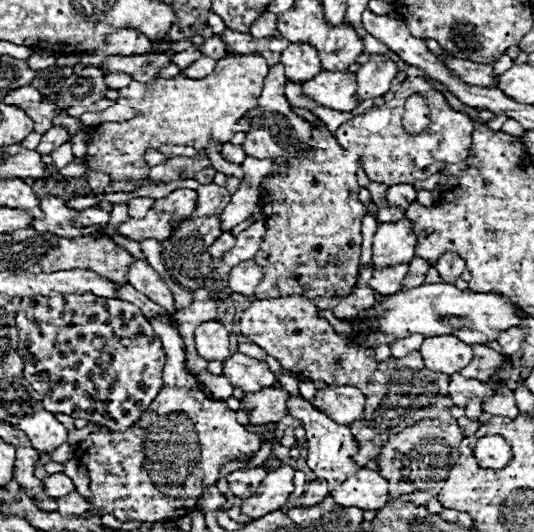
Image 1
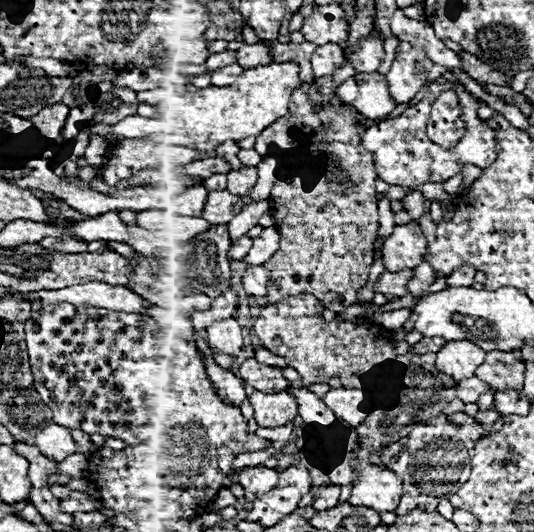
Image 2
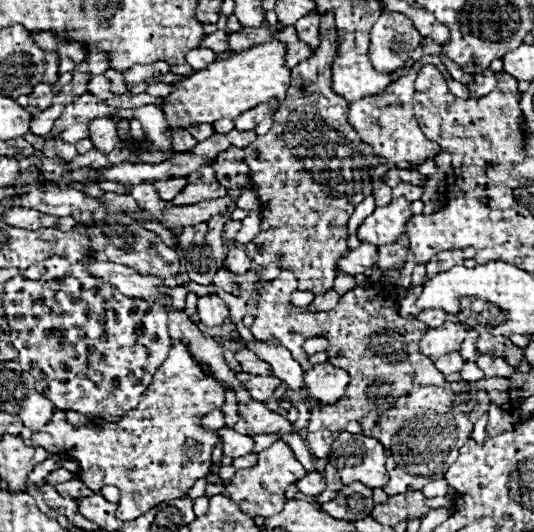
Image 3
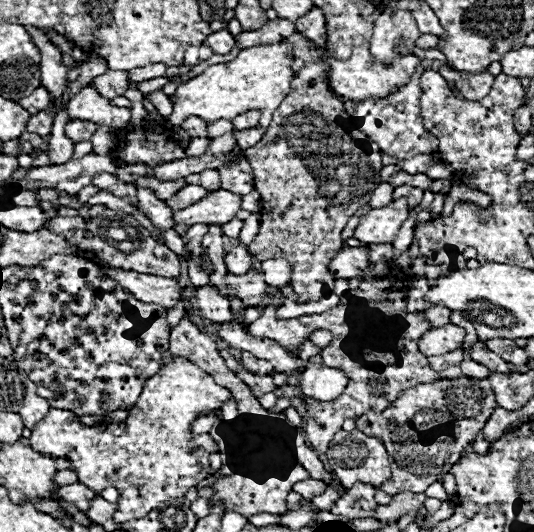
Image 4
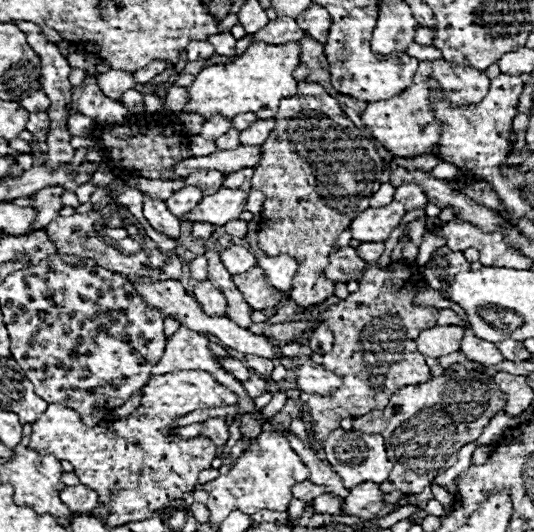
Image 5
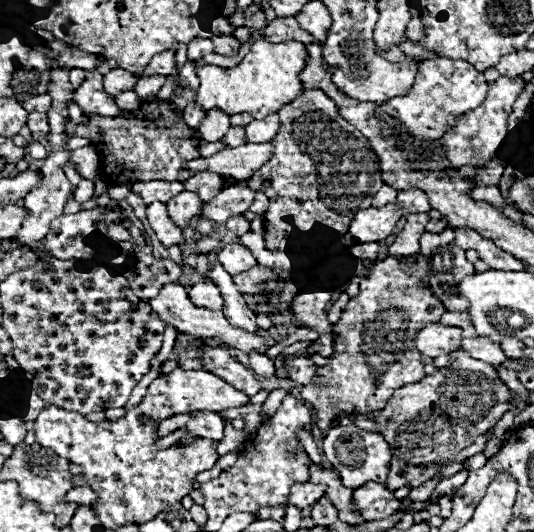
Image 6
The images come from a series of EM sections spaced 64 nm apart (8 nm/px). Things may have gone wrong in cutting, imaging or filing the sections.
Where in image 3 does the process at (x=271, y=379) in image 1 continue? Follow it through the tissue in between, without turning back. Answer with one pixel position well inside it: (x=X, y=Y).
(x=251, y=364)

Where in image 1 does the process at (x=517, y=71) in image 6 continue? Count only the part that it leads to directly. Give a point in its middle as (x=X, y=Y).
(x=524, y=83)

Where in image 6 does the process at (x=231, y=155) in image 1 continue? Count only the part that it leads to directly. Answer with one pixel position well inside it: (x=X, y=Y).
(x=259, y=131)

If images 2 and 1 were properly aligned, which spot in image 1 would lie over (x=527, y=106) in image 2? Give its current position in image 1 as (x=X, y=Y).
(x=499, y=101)

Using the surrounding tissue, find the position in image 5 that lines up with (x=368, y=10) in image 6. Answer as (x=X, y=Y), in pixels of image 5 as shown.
(x=368, y=10)

